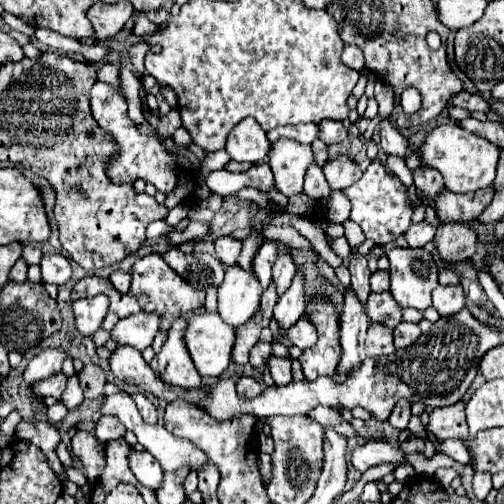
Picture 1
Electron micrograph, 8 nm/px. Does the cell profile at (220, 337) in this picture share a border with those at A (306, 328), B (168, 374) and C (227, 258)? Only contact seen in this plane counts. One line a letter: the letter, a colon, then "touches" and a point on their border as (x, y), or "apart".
A: apart
B: touches (187, 350)
C: apart

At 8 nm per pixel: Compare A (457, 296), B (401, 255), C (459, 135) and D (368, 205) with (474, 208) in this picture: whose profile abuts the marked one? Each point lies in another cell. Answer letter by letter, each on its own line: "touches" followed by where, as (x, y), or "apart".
A: apart
B: apart
C: touches (468, 191)
D: apart

